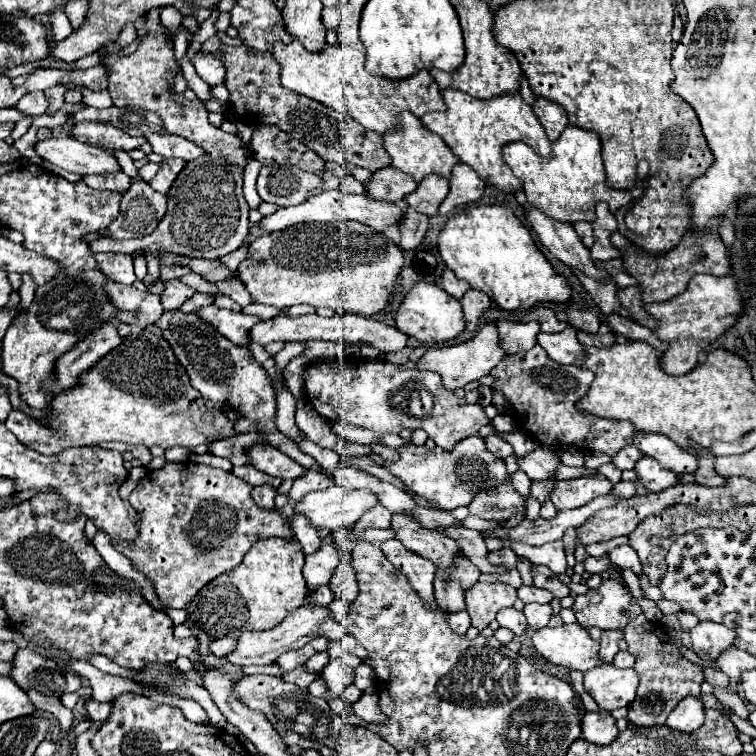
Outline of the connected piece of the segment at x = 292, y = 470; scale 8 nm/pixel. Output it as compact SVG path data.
M260 445L260 447L252 447L250 451L252 455L252 465L272 477L280 477L280 479L292 479L296 481L298 477L302 477L306 471L304 467L300 467L296 461L288 459L282 451L278 451L272 445Z

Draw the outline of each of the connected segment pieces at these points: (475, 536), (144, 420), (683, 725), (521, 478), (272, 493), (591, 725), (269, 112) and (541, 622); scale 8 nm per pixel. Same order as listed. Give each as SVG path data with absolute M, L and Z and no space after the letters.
M450 525L446 529L446 535L452 537L454 541L458 541L462 552L476 565L482 573L498 573L502 574L506 572L504 567L496 567L488 561L488 549L484 545L484 539L478 531L472 531L472 529L466 529L462 525Z
M142 329L138 333L128 335L116 349L112 349L88 373L84 373L76 387L64 391L52 401L52 415L48 417L50 429L36 423L22 411L10 411L6 419L6 427L10 433L14 433L14 437L22 445L42 455L56 455L68 447L96 445L102 441L122 441L122 443L144 445L144 447L160 445L162 449L168 449L176 445L182 445L182 447L196 447L202 443L208 445L212 441L238 435L234 429L236 423L230 421L222 409L212 409L212 419L206 419L204 415L208 415L204 399L200 391L196 391L190 385L190 379L184 367L180 365L180 361L174 357L172 347L158 333L150 329Z
M686 697L668 715L666 725L684 733L696 731L704 723L704 703L702 697Z
M518 470L512 475L512 482L518 493L520 493L524 498L527 498L532 483L528 475L526 475L524 471Z
M260 485L252 489L252 499L260 505L260 507L268 507L274 509L274 497L276 497L276 489L272 485Z
M598 711L586 713L582 717L582 739L596 745L608 745L616 739L616 735L618 735L616 719L610 713Z
M228 47L228 51L222 55L222 61L226 67L224 85L230 91L228 107L238 119L252 119L252 125L276 125L282 131L288 131L294 139L300 139L300 143L316 151L316 155L320 155L324 161L364 167L372 173L390 165L390 155L386 153L378 133L360 127L360 123L356 123L350 115L332 111L330 107L282 87L280 63L272 55L248 59L248 55L244 55L244 47Z
M528 603L524 607L524 615L528 619L528 625L532 629L540 629L548 625L548 619L552 615L552 607L550 605L540 605L540 603Z

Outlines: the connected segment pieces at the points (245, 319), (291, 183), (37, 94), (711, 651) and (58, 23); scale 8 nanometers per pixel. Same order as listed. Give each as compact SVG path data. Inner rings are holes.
M216 305L200 309L198 315L204 321L212 323L226 339L230 339L234 345L240 345L240 347L248 345L250 329L262 321L262 319L256 319L252 315L246 315L246 313L234 313L228 309L220 309Z
M262 167L256 189L262 201L278 207L300 205L308 195L322 185L320 175L308 175L298 167Z
M34 91L34 93L26 93L18 105L18 111L26 113L26 115L44 115L48 111L48 101L44 97L44 91Z
M702 621L690 631L690 637L692 637L692 647L700 659L716 661L726 649L732 647L736 633L730 631L726 625Z
M63 7L57 8L52 13L52 25L50 25L50 33L52 33L52 39L56 43L64 41L70 33L72 33L72 27L70 27L70 21L64 12Z

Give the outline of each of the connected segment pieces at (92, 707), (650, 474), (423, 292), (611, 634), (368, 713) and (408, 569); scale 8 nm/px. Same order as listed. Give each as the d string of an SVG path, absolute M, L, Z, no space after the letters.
M89 699L85 707L90 718L94 721L103 721L107 719L111 711L111 702L99 703L93 699Z
M644 455L644 457L636 463L634 471L636 471L636 475L638 475L636 479L638 479L640 487L646 489L646 491L652 491L652 493L660 493L660 491L672 487L674 483L678 483L678 475L676 475L676 473L672 473L672 471L668 471L668 469L662 469L662 467L656 463L656 459L652 459L652 457L648 457L648 455Z
M416 283L416 287L408 291L406 299L402 301L396 313L396 327L424 345L444 345L456 339L466 329L466 323L458 299L454 299L452 295L448 295L432 283Z
M610 629L610 631L602 631L602 639L600 639L600 657L606 663L612 663L614 655L618 653L618 639L622 639L624 633Z
M376 687L364 689L362 697L352 705L352 709L358 717L362 717L364 721L370 721L370 723L378 723L378 721L386 719L378 709L378 691L376 691Z
M396 539L388 541L382 545L382 551L386 555L386 559L408 577L410 587L420 595L420 599L424 601L424 607L428 607L428 601L434 599L434 573L436 567L432 563L428 563L428 559L412 555L412 551L404 551L404 547L400 547L400 543Z

